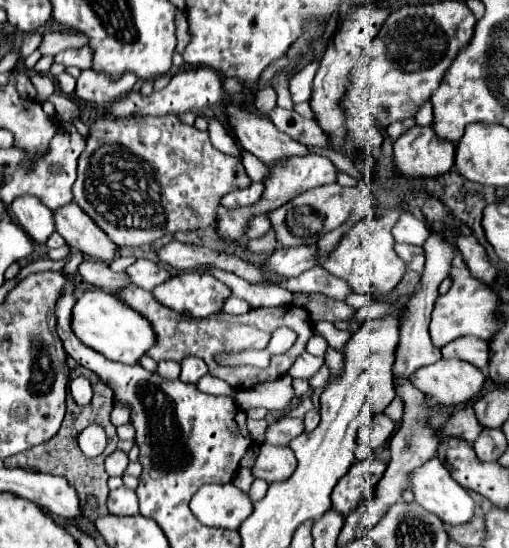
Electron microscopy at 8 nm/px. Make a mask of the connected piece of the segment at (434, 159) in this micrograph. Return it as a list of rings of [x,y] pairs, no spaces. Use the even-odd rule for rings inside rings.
[[[414,125],[394,141],[394,171],[406,179],[438,177],[454,167],[454,145],[436,137],[432,127]]]

